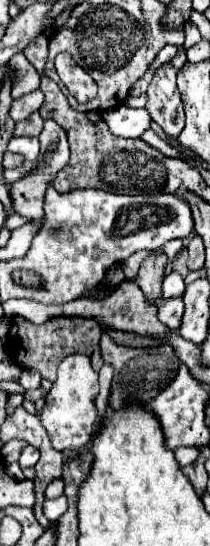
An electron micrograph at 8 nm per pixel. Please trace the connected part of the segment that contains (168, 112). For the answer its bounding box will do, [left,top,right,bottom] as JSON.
[145,45,187,139]

